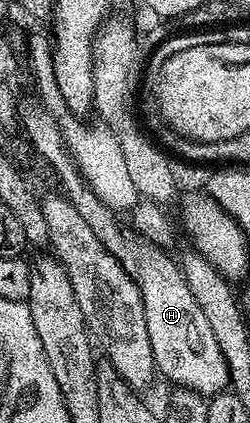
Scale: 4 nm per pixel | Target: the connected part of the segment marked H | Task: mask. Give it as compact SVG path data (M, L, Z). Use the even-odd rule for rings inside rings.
M24 98L19 108L19 122L22 134L27 134L31 147L55 170L59 178L58 190L81 213L83 220L93 229L97 241L119 259L119 264L129 273L129 277L139 287L145 309L145 329L149 329L149 345L153 345L155 370L175 387L196 391L210 397L221 395L228 390L230 379L229 365L222 355L222 349L214 337L209 320L202 313L190 286L186 283L180 264L166 255L158 243L150 243L145 236L125 225L118 219L116 208L105 205L97 193L93 193L83 180L83 175L74 157L63 140L59 121L51 108L38 98Z

